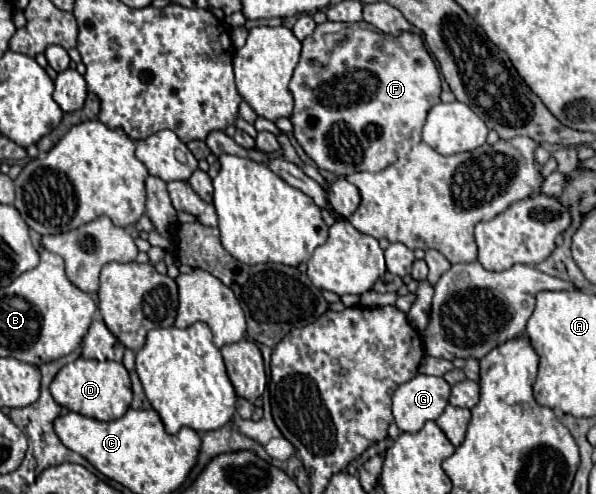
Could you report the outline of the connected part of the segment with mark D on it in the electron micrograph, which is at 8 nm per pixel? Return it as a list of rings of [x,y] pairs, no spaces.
[[[77,358],[75,362],[63,366],[51,382],[51,396],[55,402],[71,412],[95,420],[117,420],[121,418],[131,404],[131,380],[129,372],[119,362],[97,362],[87,358]]]

